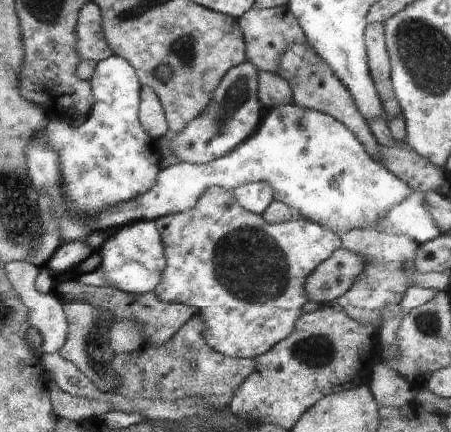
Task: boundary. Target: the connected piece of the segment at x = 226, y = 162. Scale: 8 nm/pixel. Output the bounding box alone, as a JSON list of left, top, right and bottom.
[23,103,412,244]

